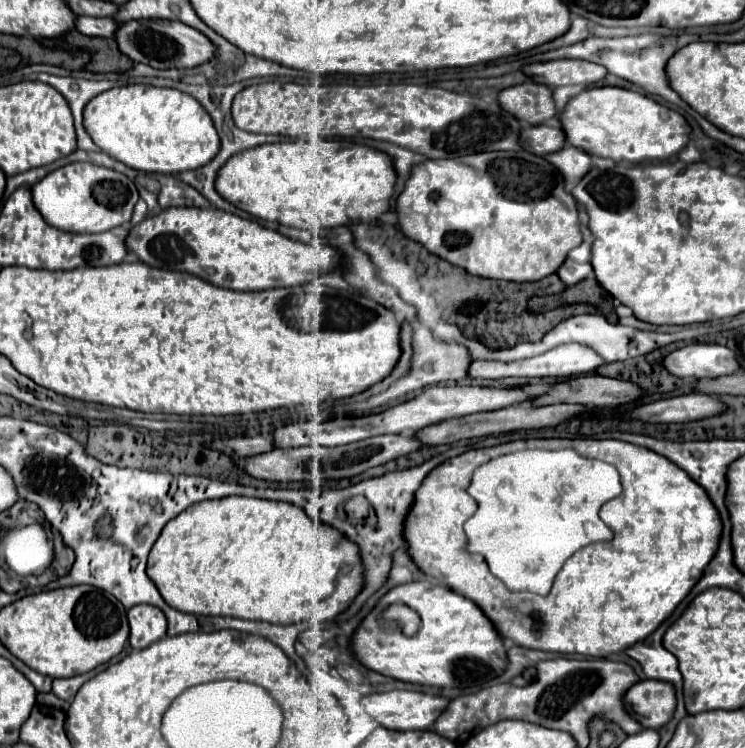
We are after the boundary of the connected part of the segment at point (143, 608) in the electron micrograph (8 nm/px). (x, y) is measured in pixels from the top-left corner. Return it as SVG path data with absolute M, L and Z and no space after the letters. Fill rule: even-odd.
M135 605L127 613L127 617L129 617L129 625L131 625L129 643L135 651L145 649L151 643L165 637L167 619L165 619L165 615L159 607L155 607L155 605Z

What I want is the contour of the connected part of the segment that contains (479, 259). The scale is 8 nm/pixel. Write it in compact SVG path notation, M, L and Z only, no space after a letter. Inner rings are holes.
M529 151L427 159L411 169L395 211L409 239L487 279L539 281L557 273L569 251L583 243L577 201L565 191L561 171Z

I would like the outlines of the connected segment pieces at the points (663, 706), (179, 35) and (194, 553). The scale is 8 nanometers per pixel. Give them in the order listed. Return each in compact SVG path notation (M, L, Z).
M645 679L625 693L623 703L645 729L661 729L673 717L675 689L665 681Z
M129 21L117 29L115 37L121 53L155 69L193 69L213 61L217 55L217 47L213 47L213 43L201 31L181 21Z
M255 497L213 499L179 513L177 519L169 521L153 545L147 573L161 597L177 611L229 615L277 625L333 619L353 603L365 583L365 569L357 543L335 527L315 521L297 505Z

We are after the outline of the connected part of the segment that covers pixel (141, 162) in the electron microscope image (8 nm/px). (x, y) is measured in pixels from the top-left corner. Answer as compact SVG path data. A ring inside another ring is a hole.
M151 85L115 87L99 97L93 97L85 107L83 123L95 145L127 167L145 173L175 175L181 171L199 169L213 161L221 149L221 139L215 131L213 119L195 97L175 89L161 89ZM147 167L179 167L179 169L147 169Z

